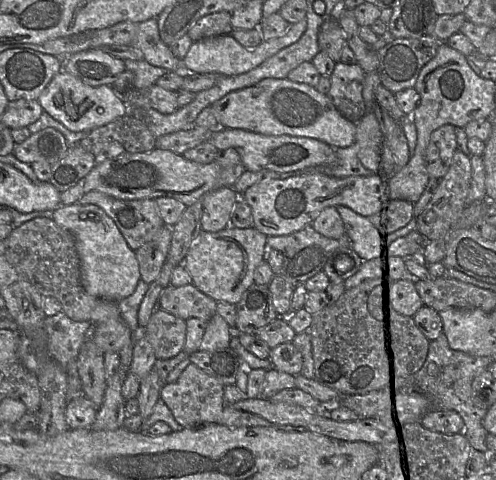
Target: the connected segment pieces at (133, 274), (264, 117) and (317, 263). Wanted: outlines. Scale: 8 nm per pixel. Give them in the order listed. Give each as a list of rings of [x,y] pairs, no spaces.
[[[79,203],[61,205],[50,213],[50,217],[74,236],[80,260],[81,283],[89,295],[118,302],[135,291],[141,279],[135,252],[115,222],[100,207]]]
[[[265,78],[255,85],[226,94],[211,105],[214,117],[225,128],[240,128],[266,135],[292,135],[318,139],[334,149],[356,143],[357,125],[343,116],[328,94],[287,78]]]
[[[306,225],[301,230],[286,235],[267,237],[267,245],[280,251],[283,255],[281,276],[293,287],[303,285],[309,278],[323,270],[327,258],[340,247],[351,247],[351,240],[347,235],[339,239],[327,238],[318,233],[312,225]]]

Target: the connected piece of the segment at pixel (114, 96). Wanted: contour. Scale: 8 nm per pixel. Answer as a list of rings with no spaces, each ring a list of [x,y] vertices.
[[[63,69],[54,76],[38,102],[44,111],[74,132],[91,131],[128,113],[128,105],[111,85],[93,87]]]

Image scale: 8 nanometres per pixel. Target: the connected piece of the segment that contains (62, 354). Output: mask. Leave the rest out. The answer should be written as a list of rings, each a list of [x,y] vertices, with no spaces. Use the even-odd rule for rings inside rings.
[[[64,311],[54,316],[47,316],[45,329],[48,336],[47,349],[50,357],[66,370],[69,362],[76,360],[82,345],[89,338],[86,332],[91,325],[92,323],[89,321],[72,320]]]

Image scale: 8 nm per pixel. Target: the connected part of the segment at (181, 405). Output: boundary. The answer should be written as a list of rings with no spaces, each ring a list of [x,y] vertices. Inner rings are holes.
[[[190,363],[176,381],[165,383],[160,390],[160,399],[172,412],[182,427],[219,422],[224,408],[224,385],[203,369]]]

